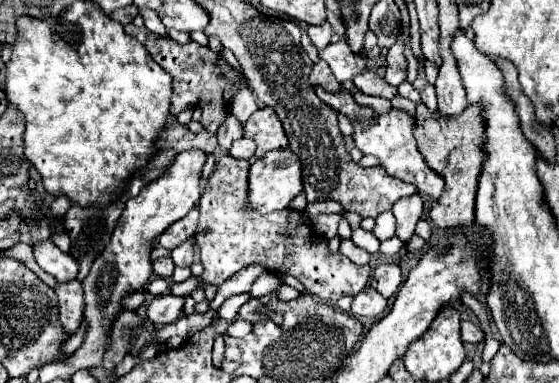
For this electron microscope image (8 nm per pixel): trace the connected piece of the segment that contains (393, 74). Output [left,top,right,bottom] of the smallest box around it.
[384,30,408,88]

